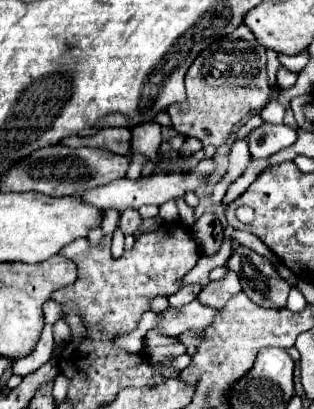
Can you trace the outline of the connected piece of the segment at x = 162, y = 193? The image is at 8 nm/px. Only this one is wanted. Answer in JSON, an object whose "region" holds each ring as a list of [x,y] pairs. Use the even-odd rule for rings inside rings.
{"region":[[[202,159],[198,163],[198,167],[194,169],[188,169],[188,171],[182,171],[182,173],[156,173],[156,175],[148,175],[148,177],[140,177],[140,179],[118,179],[118,181],[112,181],[100,189],[90,189],[88,193],[82,195],[84,201],[90,201],[92,205],[96,205],[98,209],[106,211],[110,207],[118,209],[118,211],[124,211],[128,207],[132,209],[138,209],[142,205],[164,205],[166,201],[170,199],[180,199],[184,197],[188,191],[196,191],[198,185],[202,183],[204,177],[210,177],[216,173],[216,163],[212,159]]]}

